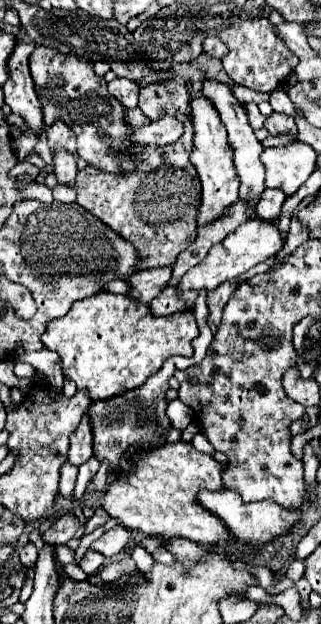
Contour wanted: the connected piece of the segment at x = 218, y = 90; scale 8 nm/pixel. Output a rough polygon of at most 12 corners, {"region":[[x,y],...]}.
{"region":[[205,80],[215,102],[241,180],[239,194],[255,218],[265,190],[263,144],[255,138],[229,86]]}

